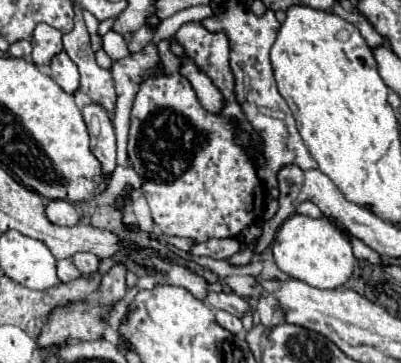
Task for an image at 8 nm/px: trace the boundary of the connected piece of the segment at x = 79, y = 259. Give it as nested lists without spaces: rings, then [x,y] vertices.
[[[76,253],[72,257],[74,265],[84,273],[84,275],[90,275],[90,273],[96,273],[98,271],[98,265],[100,265],[100,259],[92,253]]]

